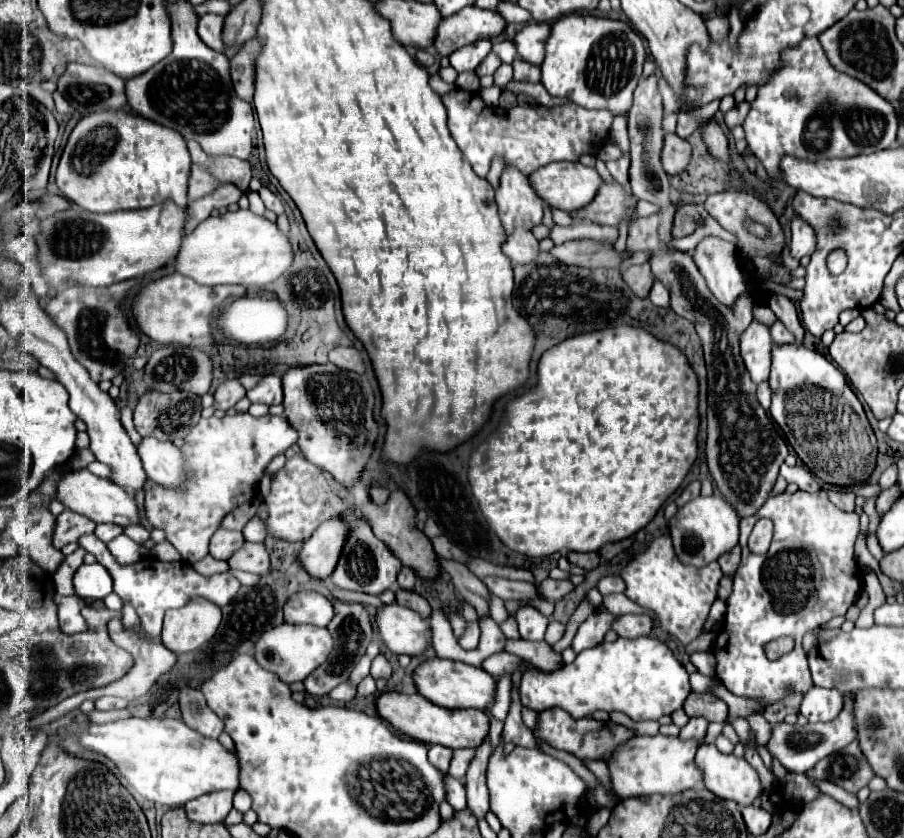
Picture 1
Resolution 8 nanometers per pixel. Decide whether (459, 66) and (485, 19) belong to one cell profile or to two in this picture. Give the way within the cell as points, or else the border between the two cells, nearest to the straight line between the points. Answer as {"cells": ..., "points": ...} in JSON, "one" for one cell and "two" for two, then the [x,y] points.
{"cells":"two","points":[[449,57],[452,52],[456,52],[462,46],[474,44],[474,42],[479,42],[480,40],[492,41]]}

